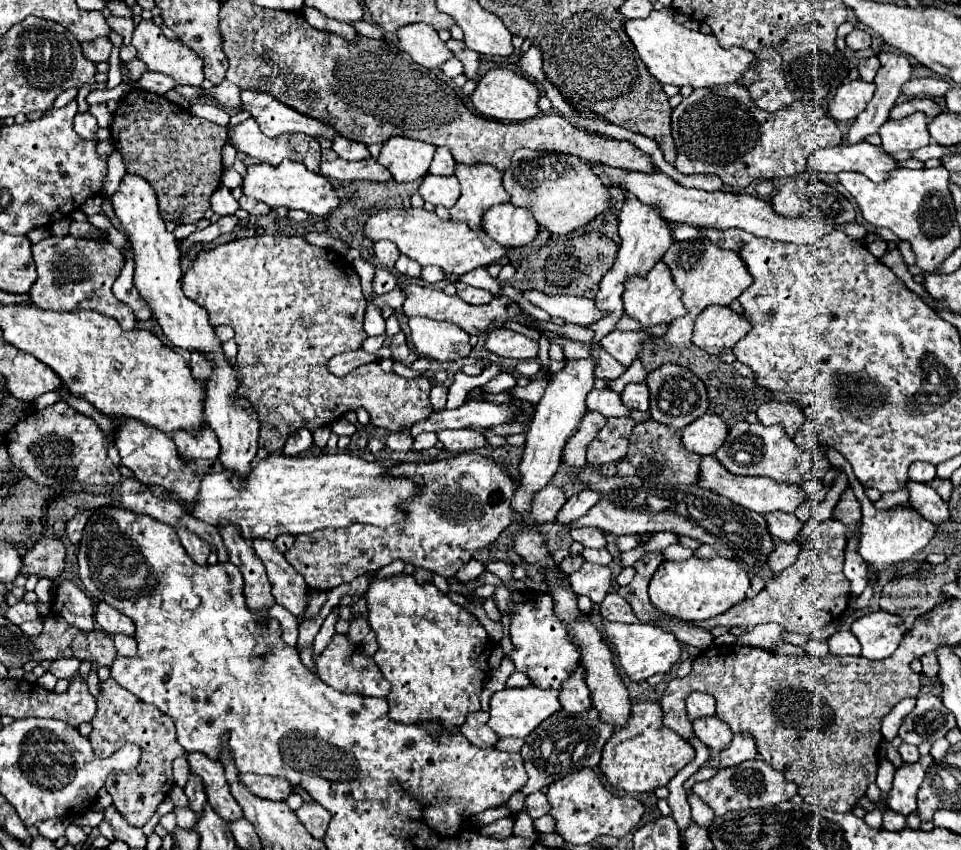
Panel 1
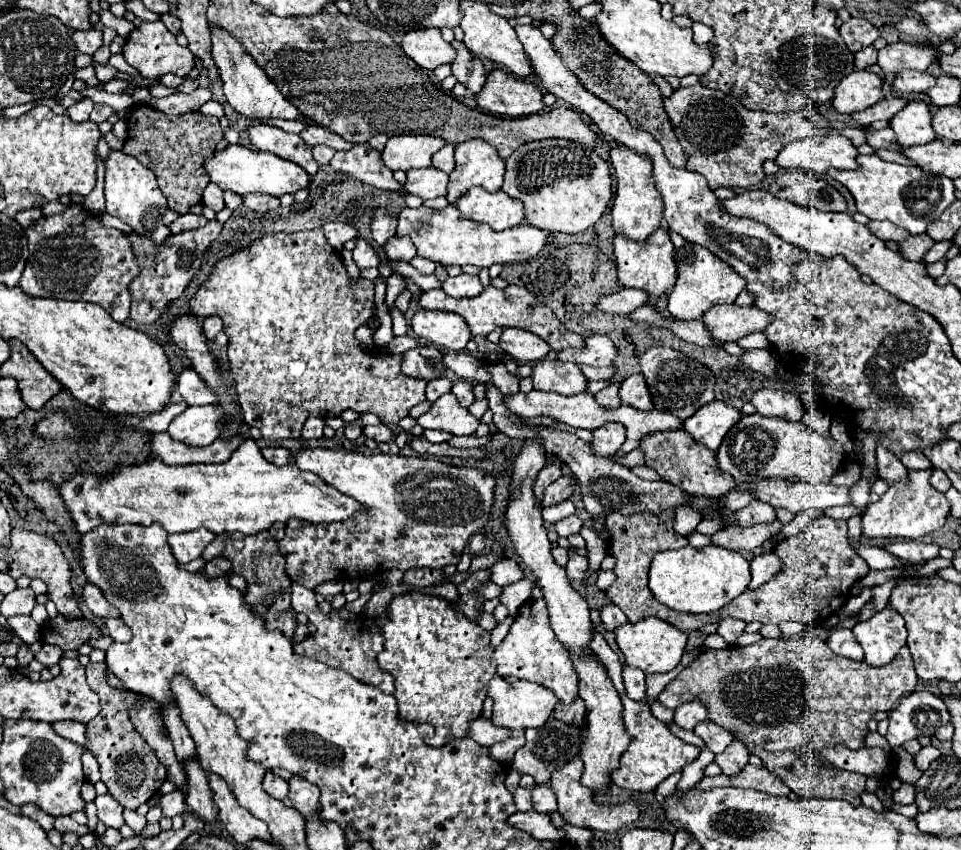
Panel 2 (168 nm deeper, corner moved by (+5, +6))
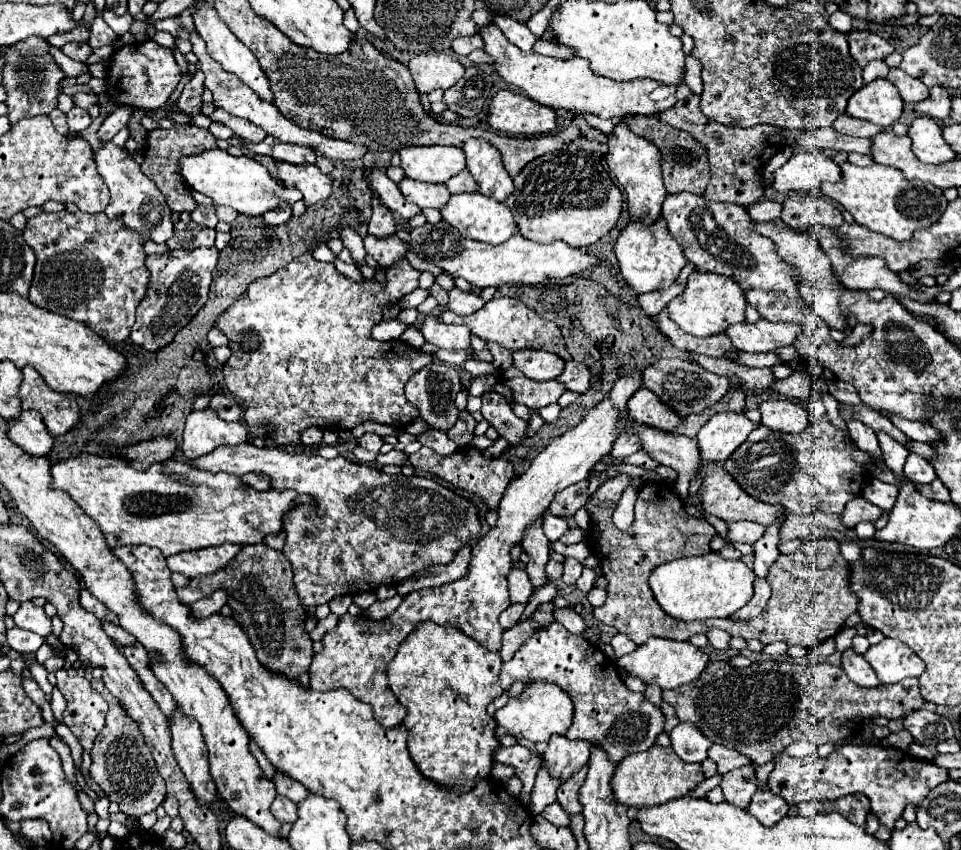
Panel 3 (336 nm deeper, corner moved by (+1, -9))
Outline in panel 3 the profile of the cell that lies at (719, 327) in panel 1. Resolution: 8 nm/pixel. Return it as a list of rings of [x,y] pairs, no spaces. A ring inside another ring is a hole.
[[[759,320],[755,324],[731,324],[725,334],[729,336],[731,344],[743,352],[771,352],[779,346],[793,344],[795,336],[799,334],[799,326],[791,322],[773,324],[767,320]]]

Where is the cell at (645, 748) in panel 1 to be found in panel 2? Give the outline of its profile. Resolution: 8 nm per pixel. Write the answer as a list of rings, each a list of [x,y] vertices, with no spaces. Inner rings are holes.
[[[679,664],[679,667],[675,667],[673,671],[669,673],[655,673],[645,675],[645,681],[647,681],[647,701],[645,703],[637,703],[633,699],[627,697],[625,693],[625,687],[623,687],[623,681],[619,681],[619,695],[621,695],[621,701],[623,701],[623,721],[625,721],[625,729],[627,729],[627,735],[631,737],[631,743],[627,747],[627,751],[621,755],[621,765],[615,773],[611,773],[611,781],[617,785],[617,787],[623,787],[623,789],[629,789],[629,791],[641,791],[641,793],[647,793],[647,791],[655,791],[657,785],[669,777],[671,773],[677,773],[681,771],[687,763],[695,761],[701,753],[699,747],[695,745],[689,745],[685,741],[681,741],[679,737],[675,737],[667,725],[659,719],[655,719],[651,715],[651,703],[657,699],[657,695],[665,689],[665,685],[675,679],[679,675],[679,671],[682,671],[684,667]]]

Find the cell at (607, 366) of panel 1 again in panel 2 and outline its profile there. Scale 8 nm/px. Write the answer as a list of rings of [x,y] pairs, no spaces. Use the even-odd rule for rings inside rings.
[[[507,285],[507,289],[495,289],[495,287],[487,287],[483,289],[481,295],[471,297],[471,299],[453,299],[449,295],[445,295],[443,289],[435,289],[435,291],[425,291],[419,299],[419,305],[423,309],[437,309],[437,311],[451,311],[461,315],[471,333],[473,335],[489,335],[495,327],[517,327],[517,329],[525,329],[531,331],[535,335],[539,335],[543,341],[547,341],[551,345],[553,351],[559,349],[567,349],[567,347],[583,347],[583,337],[565,331],[565,327],[559,323],[559,319],[553,315],[553,311],[543,305],[533,293],[529,293],[525,287],[519,285]]]

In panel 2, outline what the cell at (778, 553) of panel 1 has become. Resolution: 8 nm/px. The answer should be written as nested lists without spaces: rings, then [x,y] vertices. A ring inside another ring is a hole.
[[[765,553],[765,555],[753,557],[753,561],[749,563],[749,569],[751,569],[749,589],[757,589],[779,571],[779,559],[775,553]]]

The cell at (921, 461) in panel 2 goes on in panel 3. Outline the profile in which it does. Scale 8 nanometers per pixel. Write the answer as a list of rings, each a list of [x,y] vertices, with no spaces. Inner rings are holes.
[[[909,454],[905,462],[905,476],[917,484],[931,484],[937,478],[935,468],[919,454]]]

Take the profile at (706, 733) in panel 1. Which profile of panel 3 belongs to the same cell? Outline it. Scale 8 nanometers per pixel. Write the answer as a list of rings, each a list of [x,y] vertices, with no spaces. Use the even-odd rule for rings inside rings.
[[[713,744],[709,748],[709,758],[717,764],[719,774],[725,774],[725,772],[729,772],[733,768],[739,768],[739,766],[745,766],[745,764],[751,764],[751,760],[747,760],[747,756],[739,754],[733,748],[725,748],[721,744]]]

